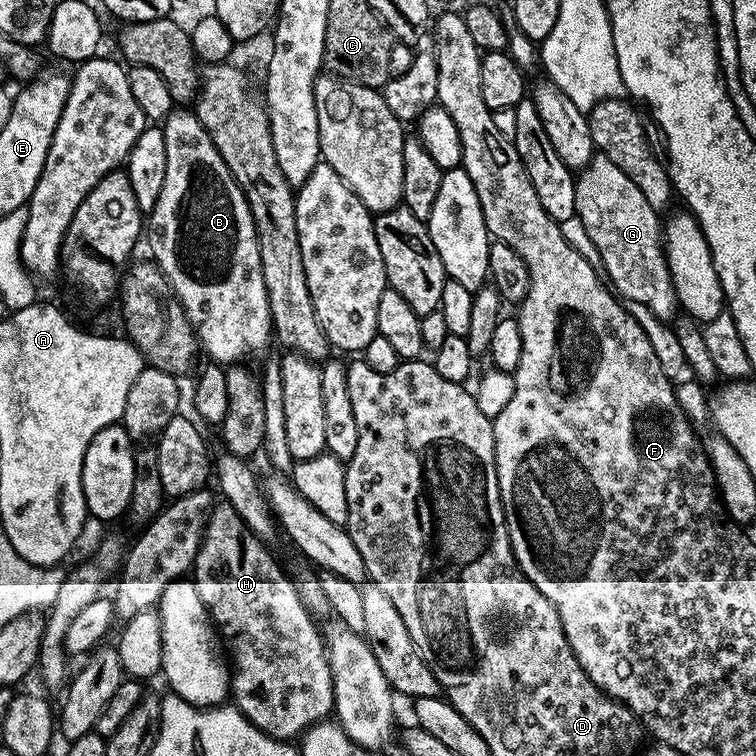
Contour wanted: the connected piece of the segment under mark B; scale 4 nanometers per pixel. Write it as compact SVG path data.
M184 106L177 107L162 121L162 127L166 138L166 182L162 182L162 194L158 194L158 202L146 220L146 240L148 236L148 244L152 247L151 259L164 273L168 284L172 287L172 292L180 300L186 318L191 322L192 329L196 332L199 347L202 352L208 355L207 359L221 366L232 366L237 362L244 362L247 356L262 351L267 346L268 339L271 341L274 336L268 295L266 294L266 286L262 282L262 258L258 254L258 238L256 237L254 218L250 214L250 206L246 202L243 190L237 186L226 162L222 162L222 154L218 154L210 134L206 134L202 122L198 122L195 111Z

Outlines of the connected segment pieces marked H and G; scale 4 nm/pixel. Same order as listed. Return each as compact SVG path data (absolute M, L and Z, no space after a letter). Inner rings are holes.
M223 502L213 503L196 555L194 583L198 590L198 598L202 598L212 623L226 641L226 652L232 667L230 696L235 708L255 728L268 736L292 742L303 737L313 724L327 721L333 715L336 703L334 682L326 640L312 621L313 613L305 608L297 585L291 584L284 577L283 570L276 565L275 558L264 549L264 544L265 541L261 537L249 532L234 506Z
M595 153L577 177L575 206L588 237L598 248L607 283L625 301L642 303L658 319L671 321L677 315L678 305L664 253L660 220L658 224L659 213L643 197L642 190L610 158Z

